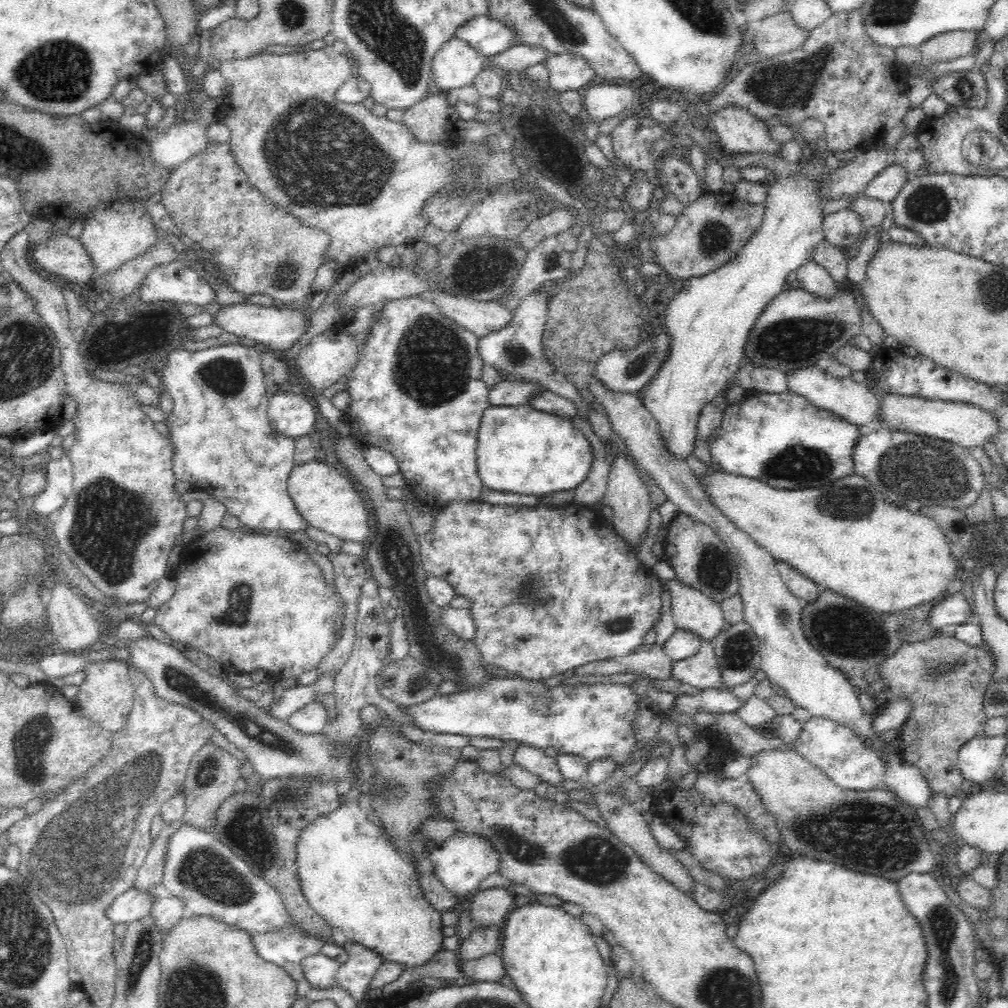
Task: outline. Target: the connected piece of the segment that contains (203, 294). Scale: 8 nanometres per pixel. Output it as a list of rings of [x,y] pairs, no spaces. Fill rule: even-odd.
[[[183,257],[176,258],[173,262],[165,263],[150,271],[147,271],[146,277],[142,280],[141,286],[136,292],[136,296],[141,302],[152,302],[152,300],[176,300],[184,304],[196,306],[206,306],[215,300],[214,290],[211,283],[200,278],[200,274],[186,266]]]

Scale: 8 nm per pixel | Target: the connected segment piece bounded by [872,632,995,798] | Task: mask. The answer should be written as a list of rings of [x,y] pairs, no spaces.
[[[951,632],[946,636],[940,634],[934,640],[924,640],[920,644],[902,644],[898,652],[894,652],[892,656],[888,656],[884,662],[877,665],[878,673],[884,679],[886,688],[872,695],[876,712],[884,710],[888,703],[896,699],[910,701],[912,710],[906,722],[898,729],[896,741],[900,746],[897,752],[905,764],[921,770],[933,792],[945,794],[950,798],[960,790],[963,775],[958,767],[958,754],[962,745],[984,732],[988,718],[983,711],[983,696],[993,680],[994,665],[993,655],[985,645],[970,646],[958,640]]]

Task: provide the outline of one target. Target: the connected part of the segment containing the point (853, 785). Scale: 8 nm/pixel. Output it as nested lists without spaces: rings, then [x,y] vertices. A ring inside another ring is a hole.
[[[811,716],[800,724],[799,735],[796,741],[792,742],[793,750],[802,756],[802,759],[823,770],[834,784],[856,792],[868,792],[884,786],[885,768],[877,750],[862,744],[863,740],[851,728],[822,716]]]

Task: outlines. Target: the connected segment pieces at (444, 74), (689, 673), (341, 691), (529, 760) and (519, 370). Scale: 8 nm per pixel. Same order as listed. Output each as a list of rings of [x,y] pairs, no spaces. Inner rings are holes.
[[[451,37],[434,55],[432,86],[435,91],[446,94],[452,88],[460,90],[473,82],[485,67],[484,57],[466,41]]]
[[[703,641],[694,656],[673,661],[671,678],[694,688],[722,688],[722,676],[718,669],[718,660],[714,656],[711,641]]]
[[[370,574],[366,580],[364,580],[362,588],[360,588],[358,614],[356,614],[354,620],[356,631],[355,643],[346,664],[344,664],[335,676],[333,695],[336,698],[338,718],[336,718],[336,721],[333,723],[327,723],[320,732],[336,745],[342,745],[350,741],[365,729],[363,722],[360,720],[360,712],[361,708],[366,706],[366,704],[376,705],[382,712],[387,714],[391,720],[410,725],[408,715],[404,715],[398,705],[382,697],[377,689],[377,678],[384,664],[382,660],[384,660],[386,654],[389,653],[389,642],[391,639],[390,622],[386,620],[386,616],[384,615],[386,605],[382,603],[380,599],[378,587],[379,584],[377,580]]]
[[[521,743],[517,744],[514,751],[514,763],[554,787],[561,786],[564,782],[557,761],[546,756],[540,748],[533,748],[533,746]]]
[[[533,292],[526,296],[522,300],[522,304],[518,306],[518,310],[513,314],[510,324],[501,330],[479,338],[477,343],[478,355],[482,357],[485,364],[492,365],[502,373],[508,372],[508,374],[520,376],[525,380],[531,380],[531,382],[540,382],[542,388],[551,390],[573,402],[577,412],[579,412],[580,419],[589,421],[588,404],[582,398],[580,390],[566,381],[566,377],[548,363],[543,348],[541,348],[548,302],[549,298],[539,294],[539,292]]]

